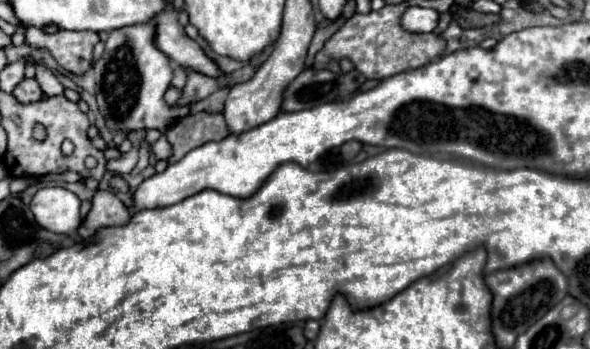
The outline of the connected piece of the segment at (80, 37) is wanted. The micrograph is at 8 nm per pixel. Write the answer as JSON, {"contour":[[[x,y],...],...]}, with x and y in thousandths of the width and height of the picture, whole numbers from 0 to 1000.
{"contour":[[[47,80],[44,86],[44,120],[61,138],[78,138],[95,166],[95,178],[122,206],[122,212],[142,212],[153,195],[156,178],[156,143],[166,120],[163,92],[122,92],[122,86],[102,86],[95,97],[75,97],[68,80]]]}

